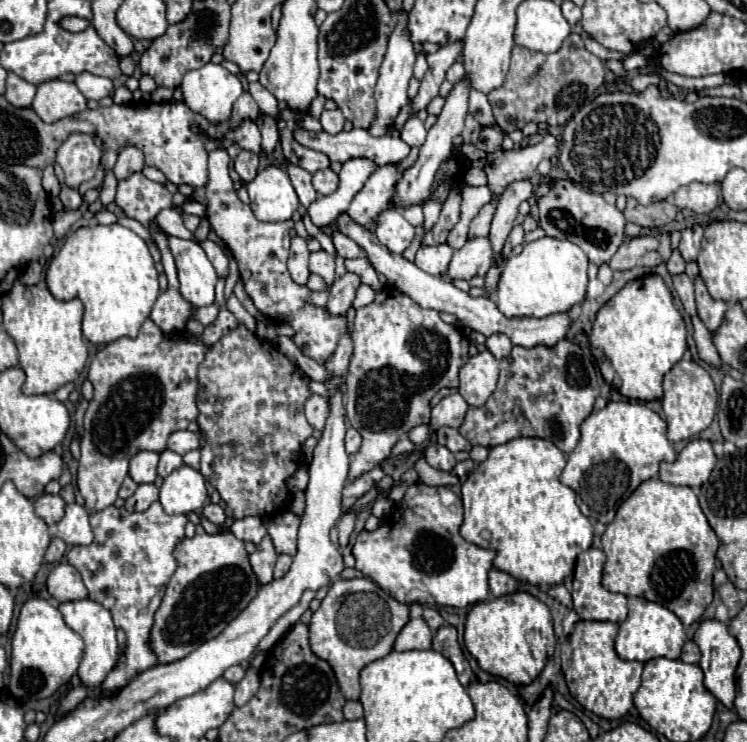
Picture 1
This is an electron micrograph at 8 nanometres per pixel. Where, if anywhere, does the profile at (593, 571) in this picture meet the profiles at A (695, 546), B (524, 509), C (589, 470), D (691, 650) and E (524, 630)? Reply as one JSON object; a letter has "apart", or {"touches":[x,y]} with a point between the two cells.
{"A":{"touches":[606,587]},"B":{"touches":[574,565]},"C":"apart","D":"apart","E":"apart"}

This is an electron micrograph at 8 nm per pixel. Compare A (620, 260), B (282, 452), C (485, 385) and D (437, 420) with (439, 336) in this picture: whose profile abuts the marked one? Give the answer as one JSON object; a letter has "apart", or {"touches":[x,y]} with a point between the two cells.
{"A":"apart","B":"apart","C":{"touches":[459,370]},"D":{"touches":[429,416]}}

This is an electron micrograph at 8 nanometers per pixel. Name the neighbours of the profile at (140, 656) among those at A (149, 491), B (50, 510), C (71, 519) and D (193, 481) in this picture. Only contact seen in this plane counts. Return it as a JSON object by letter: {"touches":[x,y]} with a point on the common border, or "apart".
{"A":{"touches":[139,511]},"B":"apart","C":{"touches":[92,534]},"D":{"touches":[169,513]}}

